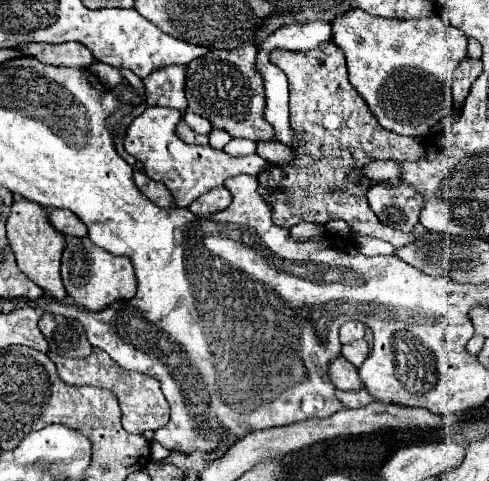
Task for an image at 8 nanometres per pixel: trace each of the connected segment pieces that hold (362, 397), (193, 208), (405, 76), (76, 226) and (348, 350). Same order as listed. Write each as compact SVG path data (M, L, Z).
M360 388L360 390L352 390L352 392L336 390L336 394L338 394L340 402L344 404L344 408L360 408L360 406L370 404L370 402L374 400L374 398L372 398L364 388Z
M218 186L218 188L210 190L208 194L196 198L196 202L190 204L190 212L196 216L206 216L206 214L214 214L214 212L228 208L230 202L232 202L232 194L228 192L228 188Z
M348 10L332 22L332 40L346 54L346 66L350 72L350 84L368 104L382 128L402 136L426 136L430 128L440 122L452 110L452 82L456 66L468 58L466 34L440 16L428 16L418 20L376 18L364 10Z
M52 210L50 222L62 234L70 234L70 236L86 236L88 234L84 222L80 222L80 218L76 218L76 214L72 214L70 210Z
M356 340L356 342L344 344L342 346L342 356L348 362L352 362L356 368L360 368L362 362L368 358L368 344L366 344L366 340Z

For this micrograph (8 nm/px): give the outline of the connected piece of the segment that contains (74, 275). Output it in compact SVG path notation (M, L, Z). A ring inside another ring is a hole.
M68 238L62 254L62 282L76 306L92 312L108 308L112 302L128 300L136 292L136 276L126 256L114 256L88 238Z

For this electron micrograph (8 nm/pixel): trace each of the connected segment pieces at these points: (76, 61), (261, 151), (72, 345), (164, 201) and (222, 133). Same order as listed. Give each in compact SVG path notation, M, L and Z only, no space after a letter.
M62 42L62 44L32 44L16 46L22 56L36 58L52 66L70 66L70 68L88 68L94 62L94 56L80 42Z
M258 142L256 154L272 164L288 164L294 160L292 148L284 146L282 142Z
M44 314L38 322L50 350L66 358L86 358L92 354L92 344L84 334L84 326L74 318Z
M134 172L134 182L138 186L138 190L148 198L152 200L156 206L162 206L162 208L168 208L168 206L176 206L170 190L162 184L162 182L154 182L150 180L144 172Z
M212 130L210 134L208 134L208 138L210 138L210 146L212 148L224 148L230 140L232 140L232 136L226 132L226 130Z

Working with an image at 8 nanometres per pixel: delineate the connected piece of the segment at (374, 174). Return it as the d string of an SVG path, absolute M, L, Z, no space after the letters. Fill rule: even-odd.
M376 160L364 168L364 174L372 182L380 182L380 180L396 182L400 180L400 164L394 160Z

